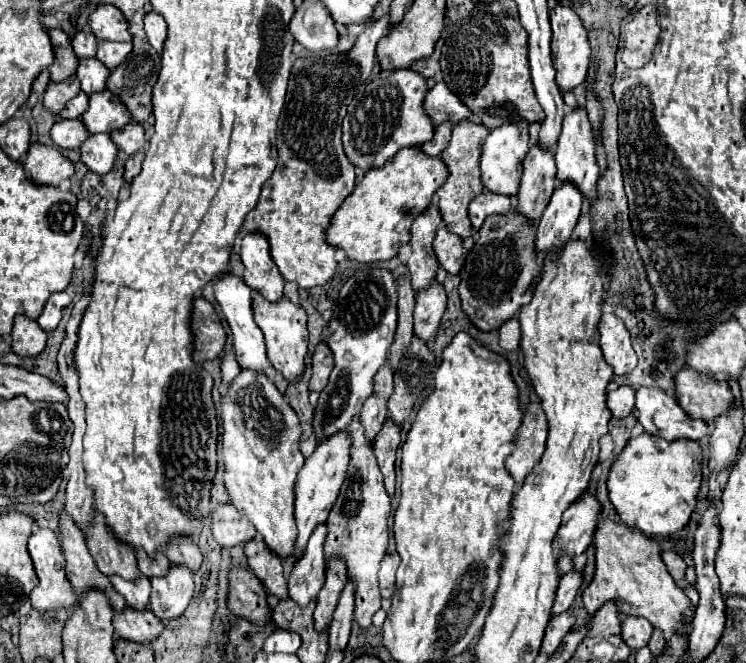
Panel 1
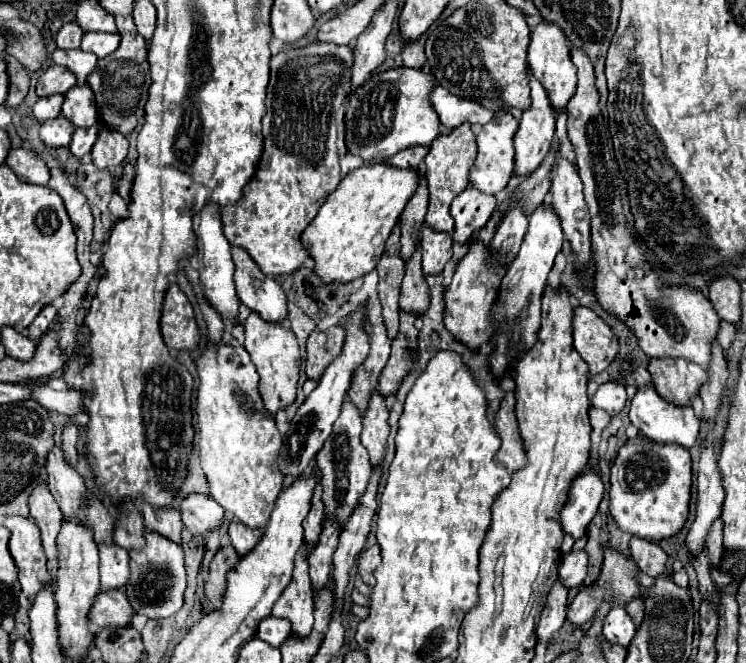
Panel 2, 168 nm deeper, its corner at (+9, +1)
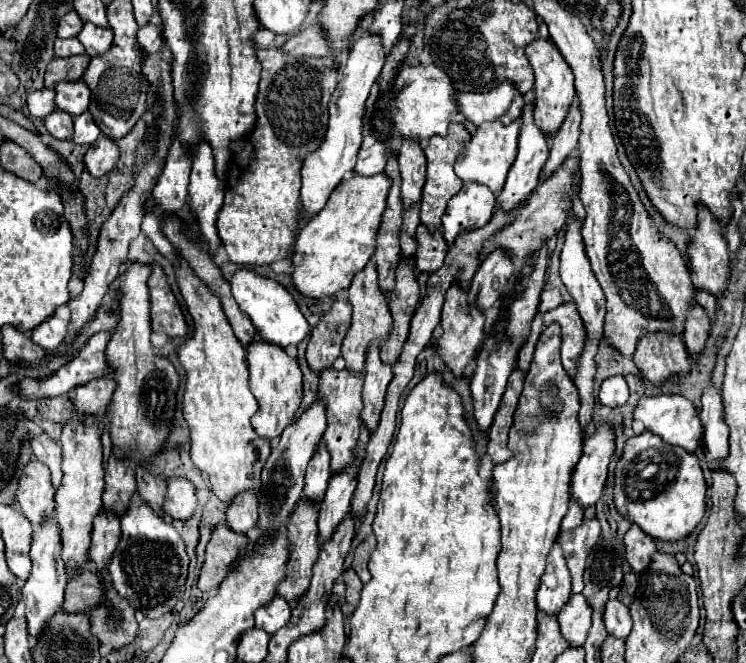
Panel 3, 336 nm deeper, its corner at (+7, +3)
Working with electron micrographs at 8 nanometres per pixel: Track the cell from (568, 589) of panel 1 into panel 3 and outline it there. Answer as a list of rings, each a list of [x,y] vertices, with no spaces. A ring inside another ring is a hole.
[[[584,519],[580,527],[572,531],[562,531],[558,535],[558,541],[564,549],[564,557],[572,575],[572,593],[582,593],[584,589],[584,565],[586,557],[592,551],[592,545],[596,545],[600,537],[600,523],[598,519]]]

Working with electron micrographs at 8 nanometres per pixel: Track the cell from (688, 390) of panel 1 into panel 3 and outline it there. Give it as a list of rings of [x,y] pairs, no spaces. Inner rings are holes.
[[[644,333],[638,339],[634,363],[654,385],[660,385],[672,375],[684,375],[690,369],[688,351],[682,339],[668,333]]]

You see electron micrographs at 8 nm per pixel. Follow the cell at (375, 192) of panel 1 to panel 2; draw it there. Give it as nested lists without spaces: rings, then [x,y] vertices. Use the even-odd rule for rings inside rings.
[[[388,163],[362,165],[350,171],[334,195],[326,199],[318,215],[302,233],[302,245],[308,247],[316,265],[314,271],[324,283],[352,281],[376,269],[386,239],[396,227],[404,207],[418,189],[418,169],[400,169]]]

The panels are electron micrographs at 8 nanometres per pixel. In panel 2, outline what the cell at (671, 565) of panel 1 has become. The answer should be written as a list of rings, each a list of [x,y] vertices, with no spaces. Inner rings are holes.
[[[632,537],[632,541],[630,541],[630,557],[636,561],[640,571],[650,575],[650,577],[658,577],[658,575],[662,575],[666,571],[668,555],[666,555],[666,551],[662,547],[658,547],[652,541]]]

